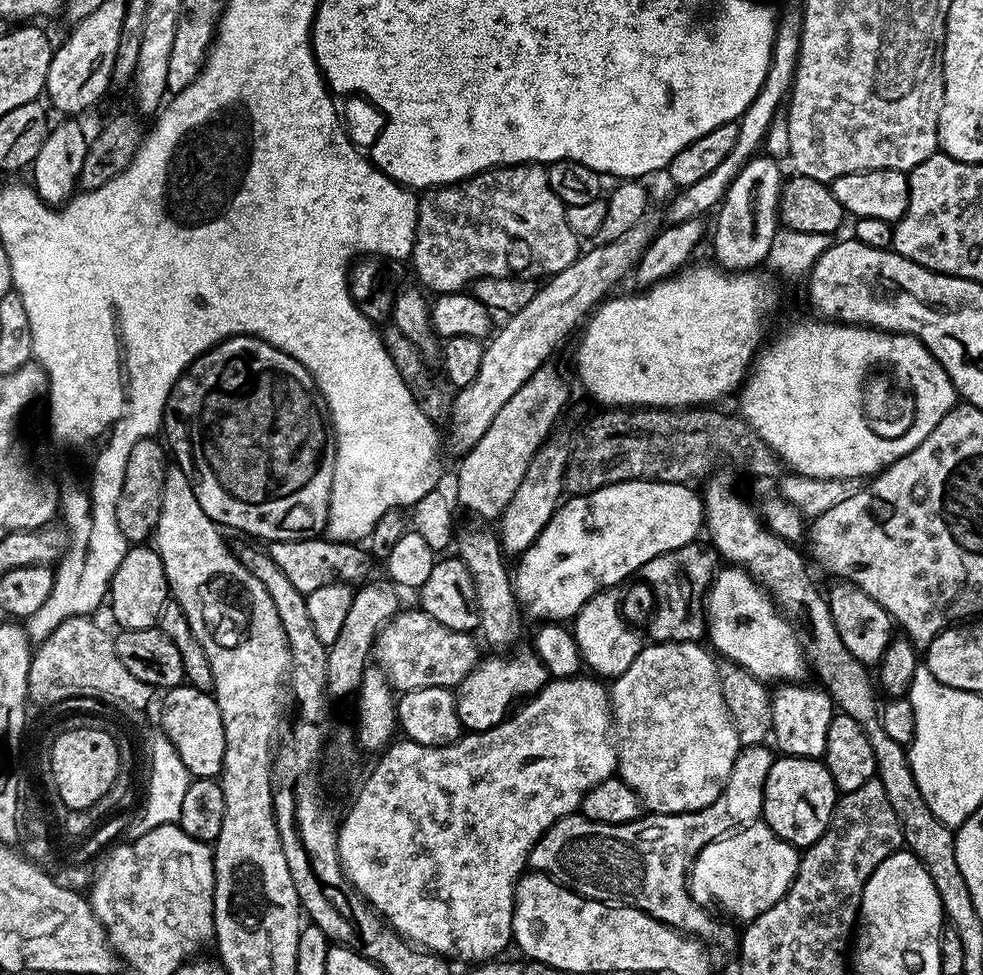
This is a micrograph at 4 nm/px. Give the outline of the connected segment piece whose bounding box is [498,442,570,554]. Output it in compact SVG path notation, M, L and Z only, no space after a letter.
M549 442L540 449L540 452L530 462L526 470L526 478L522 478L522 486L514 493L514 498L506 506L506 510L498 517L498 535L500 546L505 553L524 553L527 548L542 534L550 518L556 513L566 492L566 473L570 452L560 444Z

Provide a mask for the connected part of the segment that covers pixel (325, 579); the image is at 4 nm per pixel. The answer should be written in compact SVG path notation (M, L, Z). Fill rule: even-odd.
M313 538L310 540L273 540L267 545L266 551L274 563L278 565L282 574L298 586L298 590L305 594L314 590L322 590L322 586L331 584L350 584L360 586L373 575L373 557L369 555L359 543L330 540L327 538Z

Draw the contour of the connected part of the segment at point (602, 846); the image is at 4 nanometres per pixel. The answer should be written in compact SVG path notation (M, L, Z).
M767 743L749 744L741 747L740 753L734 758L734 770L730 770L730 778L726 778L726 786L722 790L722 794L718 794L718 798L714 799L710 805L697 812L669 812L667 814L644 814L640 819L630 822L629 824L595 824L593 820L585 820L583 815L573 814L564 816L558 822L554 822L554 826L550 826L550 830L546 830L546 834L542 834L542 838L538 838L538 842L532 847L532 853L528 855L527 867L534 872L542 872L545 876L551 876L553 880L563 884L565 888L570 888L580 896L585 896L588 900L603 900L611 902L616 906L627 906L637 908L646 913L650 918L654 918L662 924L668 924L681 933L699 938L701 941L712 944L728 944L733 943L734 932L728 928L723 928L719 924L717 917L711 911L705 908L699 908L692 900L692 895L688 892L688 870L691 868L694 858L699 854L707 844L720 839L721 836L727 836L733 830L739 830L745 824L753 824L755 820L761 819L764 810L764 791L766 790L766 774L770 774L770 766L774 759L774 752L771 747L768 749Z

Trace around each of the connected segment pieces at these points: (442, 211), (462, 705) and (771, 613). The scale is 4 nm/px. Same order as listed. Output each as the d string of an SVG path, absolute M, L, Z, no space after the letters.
M509 164L503 168L491 168L489 172L479 172L458 184L433 188L419 197L416 241L410 264L416 267L416 276L425 289L433 288L433 293L443 294L467 289L487 276L551 278L575 262L582 251L580 244L581 237L576 236L568 225L565 204L552 189L547 167L543 164Z
M535 651L520 653L517 660L506 657L508 656L504 654L492 654L489 660L488 657L481 659L476 668L470 670L470 674L455 689L456 713L461 729L468 732L490 730L495 724L501 724L509 715L513 707L512 700L523 701L539 692L548 683L548 670Z
M735 566L721 567L713 575L706 593L707 600L706 640L717 653L720 651L724 655L727 663L742 666L761 682L776 679L800 682L805 679L804 651L800 648L795 630L776 607L771 595L756 583L749 572Z

